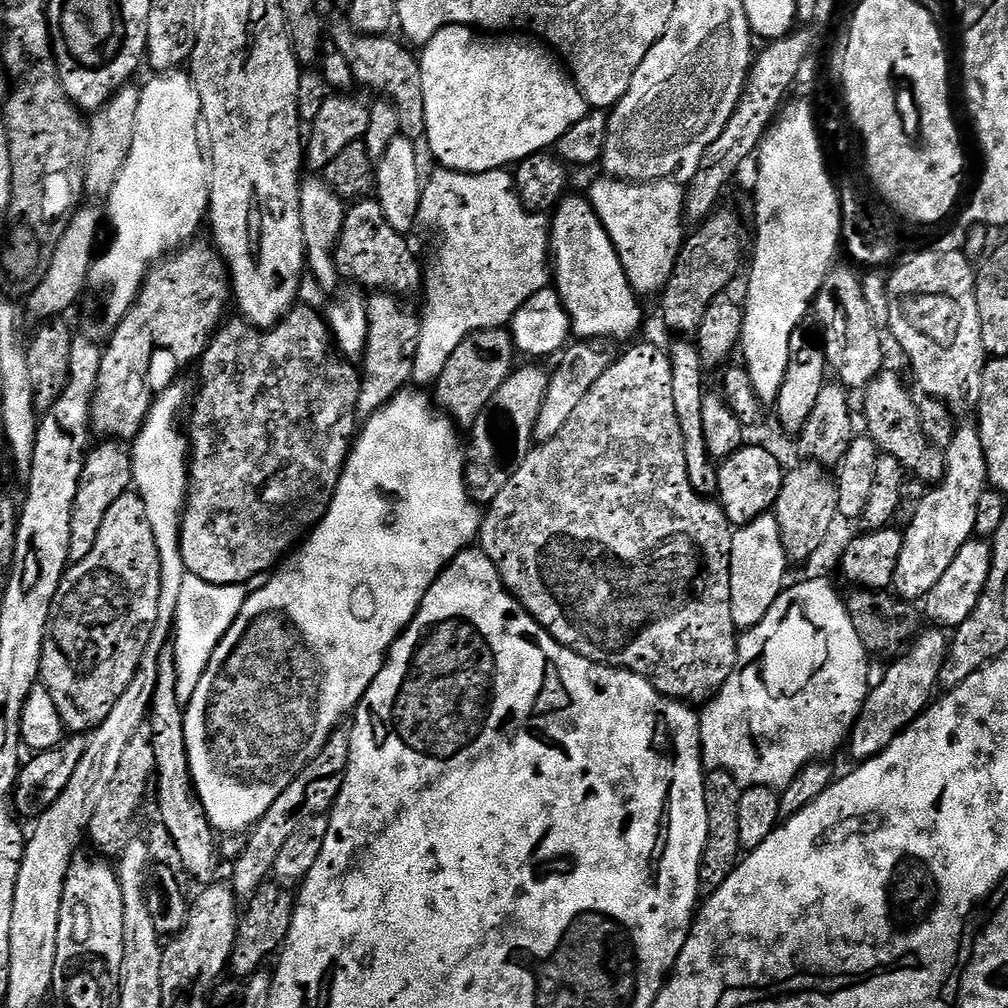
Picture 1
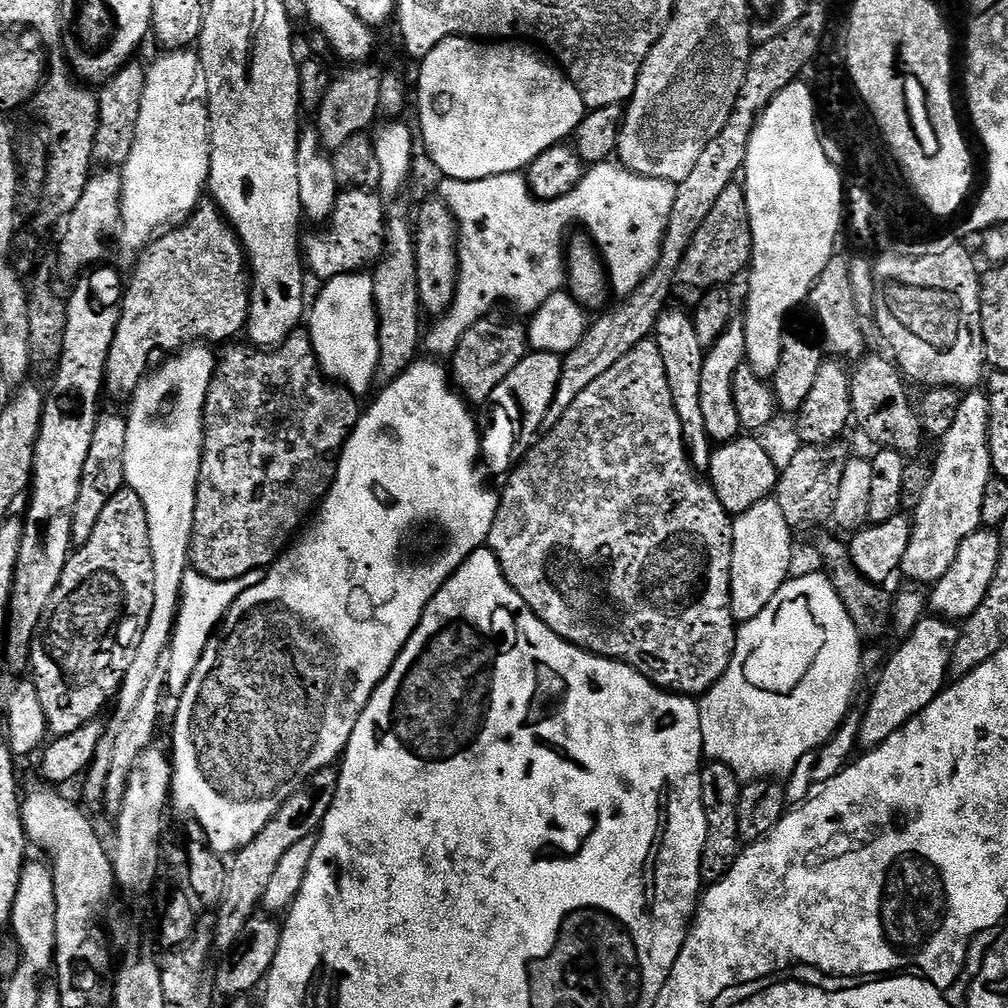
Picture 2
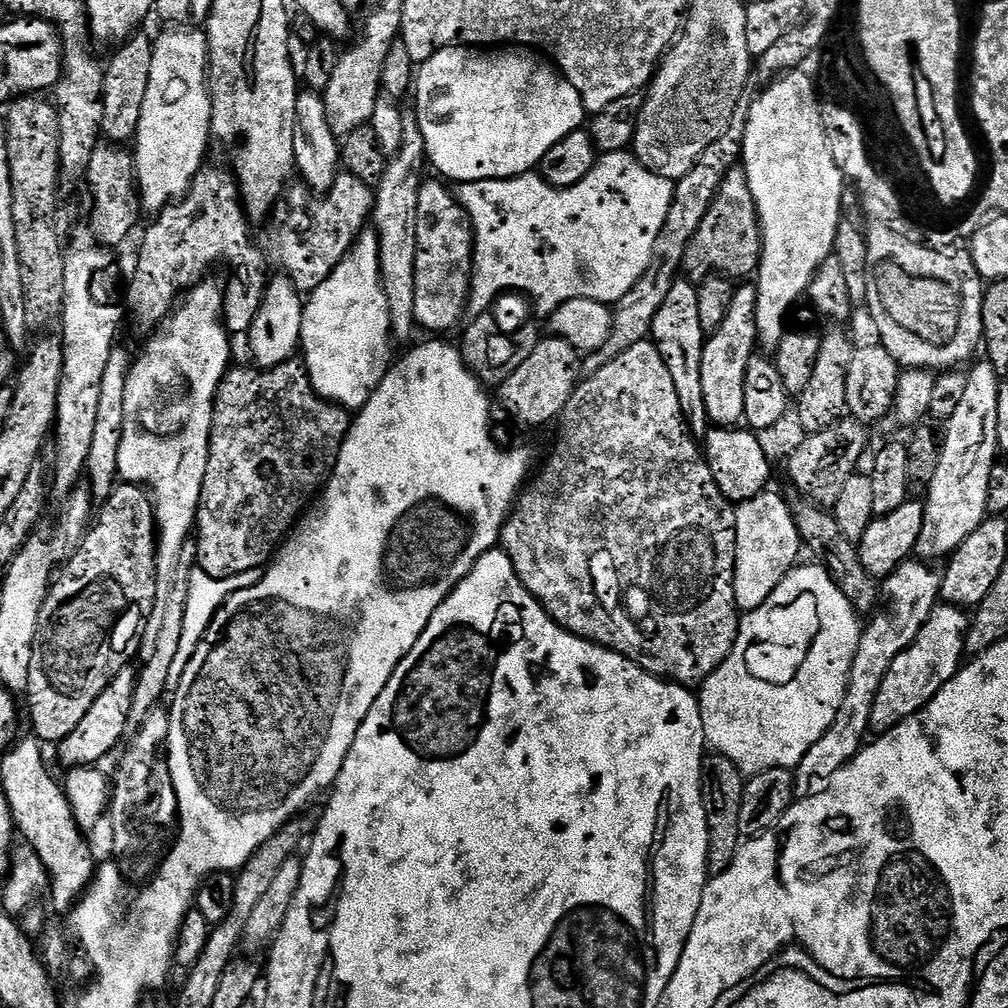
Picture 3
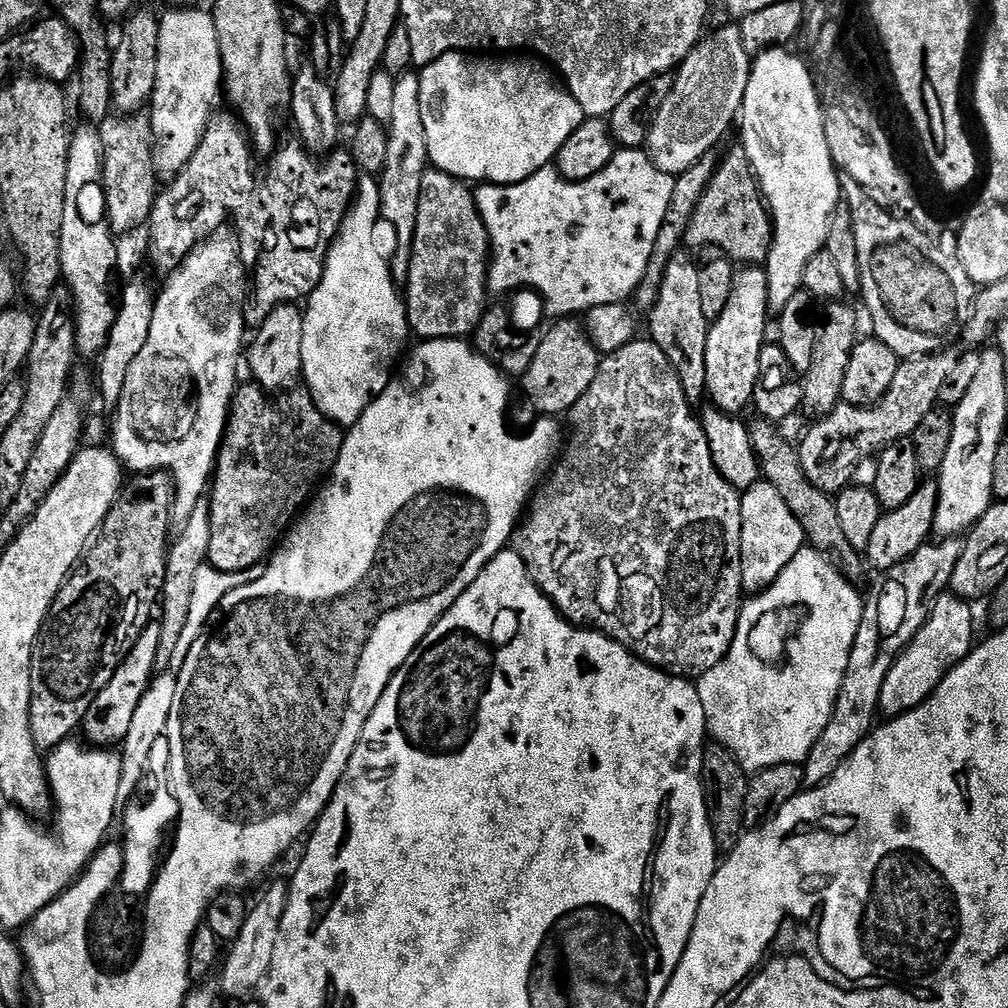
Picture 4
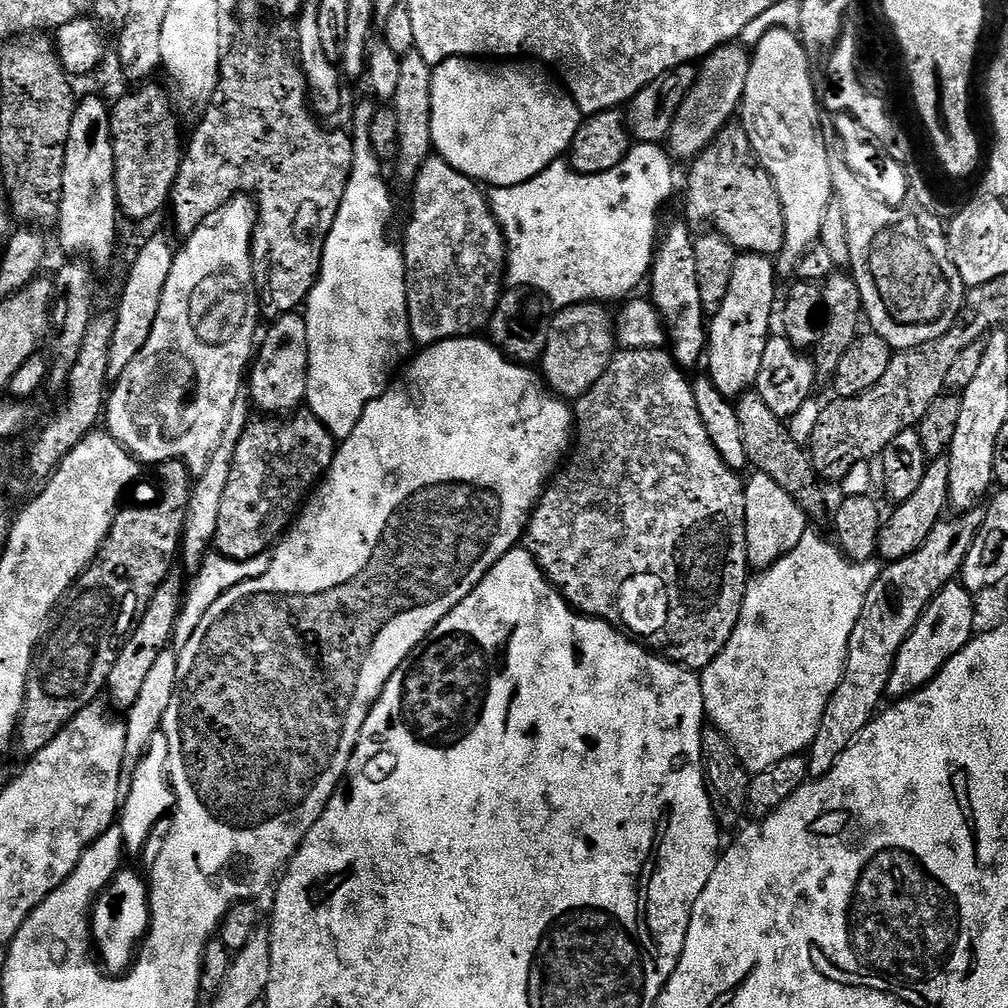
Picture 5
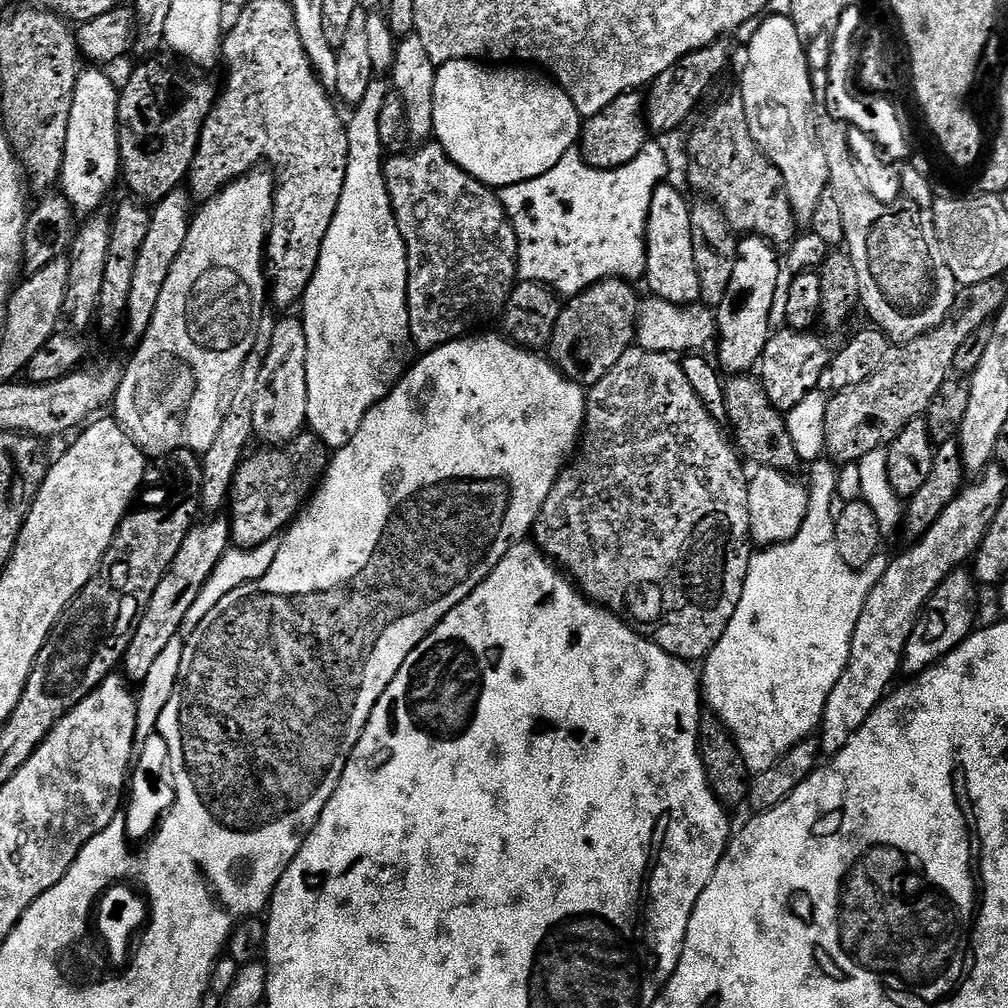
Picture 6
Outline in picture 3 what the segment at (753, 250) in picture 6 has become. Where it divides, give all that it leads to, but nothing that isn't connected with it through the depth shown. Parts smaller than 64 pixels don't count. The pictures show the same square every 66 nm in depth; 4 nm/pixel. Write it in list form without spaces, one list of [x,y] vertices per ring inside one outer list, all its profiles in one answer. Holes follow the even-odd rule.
[[[744,282],[730,302],[730,310],[718,330],[704,341],[702,354],[702,394],[706,401],[706,414],[709,421],[718,428],[735,428],[744,420],[746,410],[746,370],[752,357],[757,355],[756,307],[758,294],[756,285]]]

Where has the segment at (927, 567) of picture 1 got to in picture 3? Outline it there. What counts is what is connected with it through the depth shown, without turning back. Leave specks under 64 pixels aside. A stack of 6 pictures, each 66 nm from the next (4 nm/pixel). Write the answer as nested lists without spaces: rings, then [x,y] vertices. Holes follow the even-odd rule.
[[[983,362],[970,368],[966,382],[966,394],[958,406],[954,418],[946,422],[948,428],[942,432],[940,461],[934,478],[928,483],[928,491],[924,500],[924,521],[922,534],[918,534],[915,555],[925,562],[943,561],[978,530],[978,526],[989,515],[986,494],[990,490],[990,470],[998,462],[998,394],[1002,378],[994,370],[991,362]]]

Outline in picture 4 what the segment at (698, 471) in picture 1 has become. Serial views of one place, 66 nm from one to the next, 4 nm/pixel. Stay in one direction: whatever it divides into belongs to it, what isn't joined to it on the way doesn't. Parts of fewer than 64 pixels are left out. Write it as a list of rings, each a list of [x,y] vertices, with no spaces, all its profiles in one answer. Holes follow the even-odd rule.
[[[681,250],[666,266],[666,274],[662,278],[662,290],[658,290],[658,302],[647,313],[647,335],[666,354],[670,366],[674,366],[674,374],[678,374],[678,382],[682,382],[682,390],[689,404],[696,406],[705,399],[706,386],[706,338],[710,322],[702,310],[697,261],[687,256],[687,251]]]

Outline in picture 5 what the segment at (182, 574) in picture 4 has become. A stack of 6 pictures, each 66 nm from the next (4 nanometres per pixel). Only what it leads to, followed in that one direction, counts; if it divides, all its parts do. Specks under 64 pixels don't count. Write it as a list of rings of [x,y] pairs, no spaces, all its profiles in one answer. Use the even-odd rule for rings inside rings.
[[[241,394],[234,398],[234,407],[230,409],[226,430],[222,430],[222,442],[218,442],[218,450],[214,450],[214,454],[210,454],[210,462],[206,462],[206,470],[193,483],[192,497],[186,510],[184,539],[180,542],[182,560],[184,556],[184,564],[189,568],[189,573],[197,573],[203,560],[213,551],[218,534],[218,514],[222,510],[222,497],[226,495],[226,486],[230,483],[230,466],[234,466],[234,450],[238,450],[238,442],[253,416],[254,405],[247,395]]]

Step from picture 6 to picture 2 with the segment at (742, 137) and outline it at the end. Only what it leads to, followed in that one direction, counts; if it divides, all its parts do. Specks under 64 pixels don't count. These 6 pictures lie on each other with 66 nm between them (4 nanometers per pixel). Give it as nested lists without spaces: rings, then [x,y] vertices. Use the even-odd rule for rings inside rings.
[[[734,183],[722,190],[714,210],[710,210],[698,234],[694,234],[694,242],[690,242],[690,246],[684,251],[676,275],[675,295],[689,300],[689,305],[695,306],[705,292],[717,286],[731,285],[735,276],[743,277],[751,262],[752,231],[750,214],[746,210],[746,194],[739,183]]]

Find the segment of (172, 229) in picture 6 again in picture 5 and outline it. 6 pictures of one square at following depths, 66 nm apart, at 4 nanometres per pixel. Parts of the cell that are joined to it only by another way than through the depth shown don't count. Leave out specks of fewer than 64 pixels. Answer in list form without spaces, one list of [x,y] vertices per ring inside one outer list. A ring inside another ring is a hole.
[[[152,236],[136,252],[132,265],[128,268],[128,277],[124,280],[124,289],[120,292],[120,305],[114,308],[116,325],[114,338],[110,338],[109,377],[115,378],[142,354],[150,330],[154,330],[154,318],[158,318],[158,306],[162,306],[162,290],[166,290],[166,278],[170,278],[170,266],[174,266],[177,249],[164,236]]]

